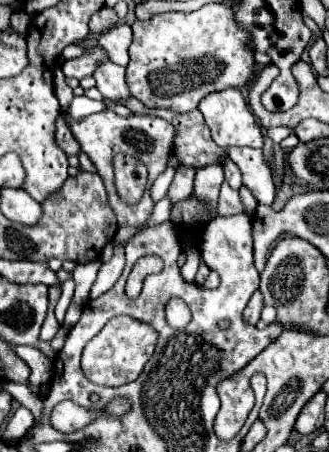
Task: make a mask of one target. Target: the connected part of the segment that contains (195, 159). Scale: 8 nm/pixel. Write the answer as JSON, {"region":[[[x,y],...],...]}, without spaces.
{"region":[[[133,97],[115,103],[128,107],[137,115],[157,115],[173,123],[177,127],[175,155],[179,149],[179,165],[183,167],[205,167],[209,163],[217,163],[219,155],[223,155],[217,143],[213,143],[209,127],[199,109],[193,109],[189,113],[177,113],[171,109],[145,109],[145,105],[135,101]]]}

